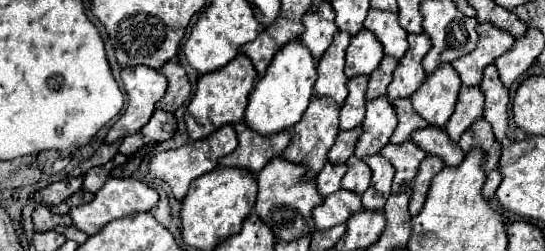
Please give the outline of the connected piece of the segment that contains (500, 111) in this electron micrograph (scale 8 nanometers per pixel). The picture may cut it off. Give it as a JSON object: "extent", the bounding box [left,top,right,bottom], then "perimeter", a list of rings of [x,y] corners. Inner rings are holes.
{"extent":[481,65,509,141],"perimeter":[[[487,65],[481,81],[481,91],[485,93],[485,111],[483,117],[491,123],[497,141],[505,139],[507,131],[507,103],[509,103],[509,91],[499,79],[497,67]]]}

